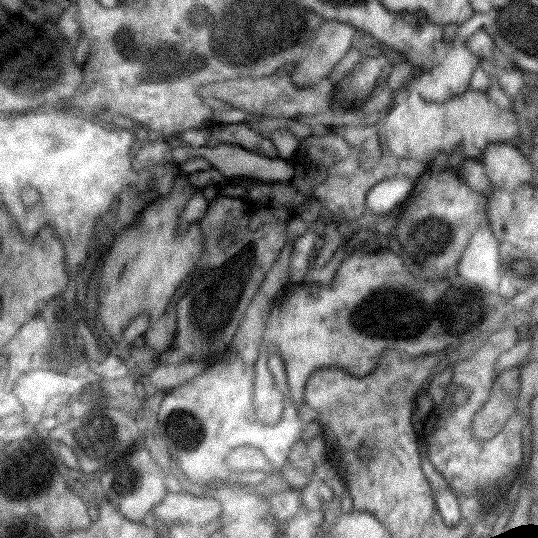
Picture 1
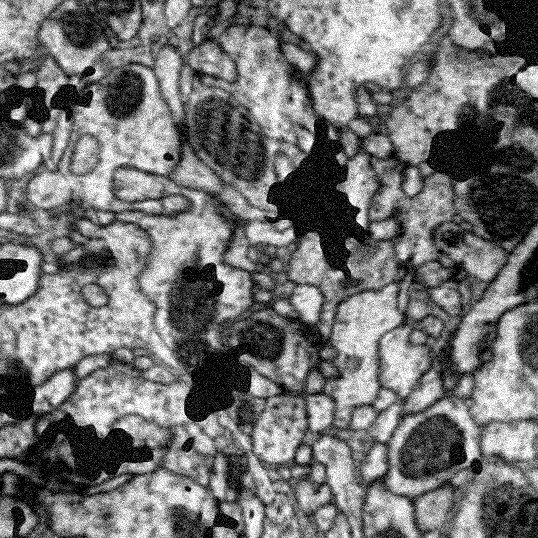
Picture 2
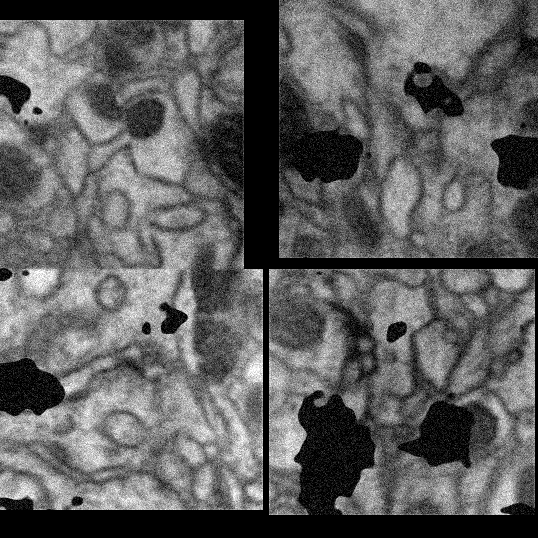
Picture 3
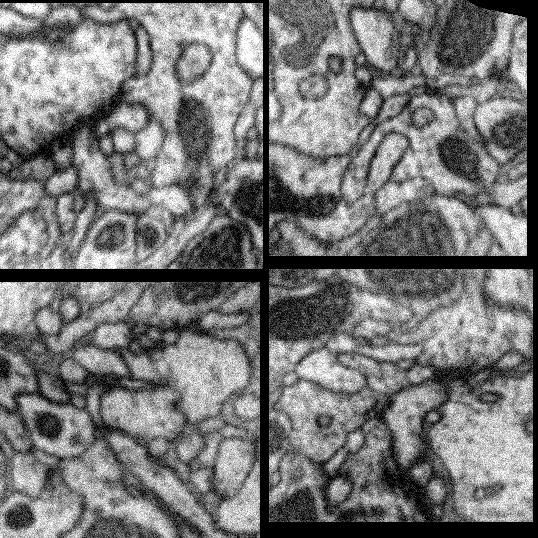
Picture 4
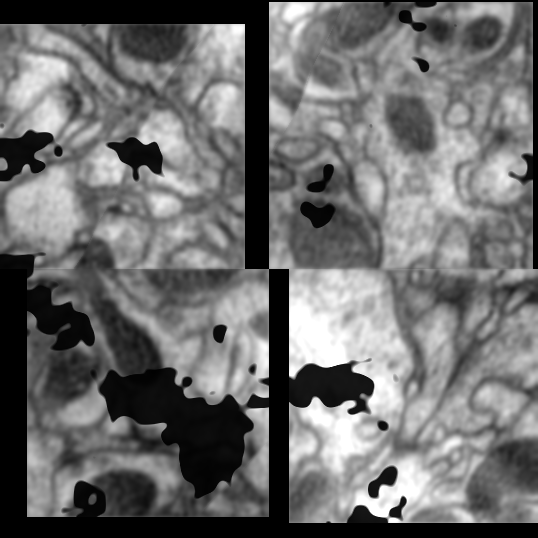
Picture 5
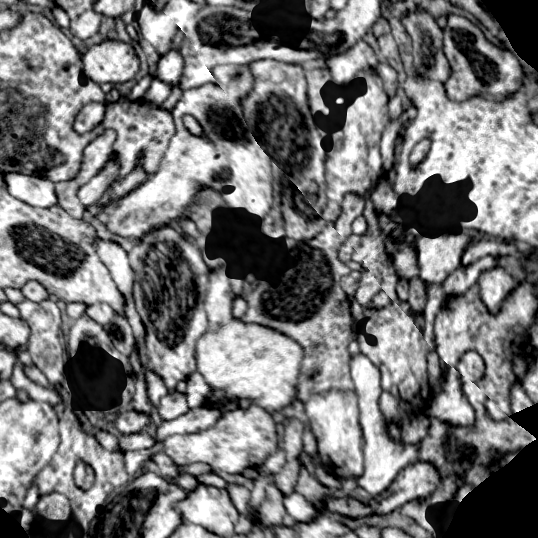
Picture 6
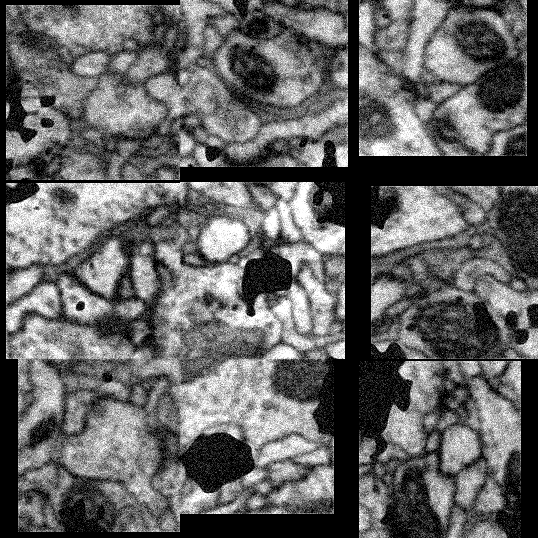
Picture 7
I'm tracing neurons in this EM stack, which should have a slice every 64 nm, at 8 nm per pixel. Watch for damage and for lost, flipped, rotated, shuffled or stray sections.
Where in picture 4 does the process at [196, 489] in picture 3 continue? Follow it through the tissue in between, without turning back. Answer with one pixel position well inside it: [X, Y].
[121, 141]

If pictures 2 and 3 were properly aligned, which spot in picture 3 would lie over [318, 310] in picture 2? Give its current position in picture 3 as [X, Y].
[357, 299]

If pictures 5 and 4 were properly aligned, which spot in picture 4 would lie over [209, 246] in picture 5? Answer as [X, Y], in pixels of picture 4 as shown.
[82, 304]

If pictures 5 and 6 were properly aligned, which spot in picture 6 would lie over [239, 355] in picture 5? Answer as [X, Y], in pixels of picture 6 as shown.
[210, 140]

